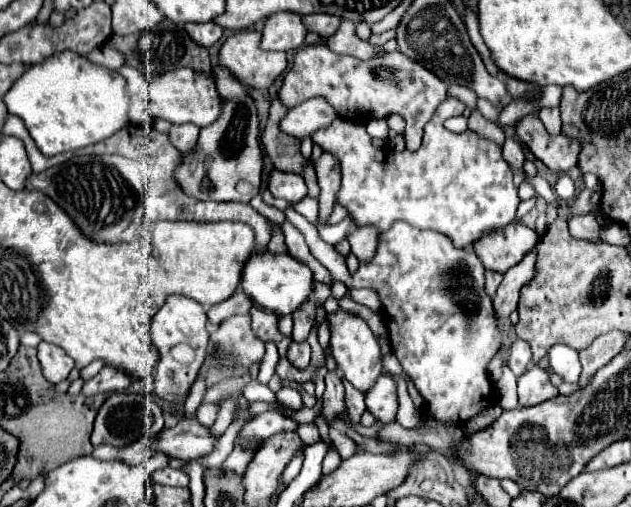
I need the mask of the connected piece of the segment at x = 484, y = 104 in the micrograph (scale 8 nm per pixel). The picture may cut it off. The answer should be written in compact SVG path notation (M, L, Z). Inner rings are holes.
M478 99L478 103L476 103L476 109L488 119L488 121L496 121L496 115L498 115L498 107L496 105L492 105L490 101L486 101L486 99Z

